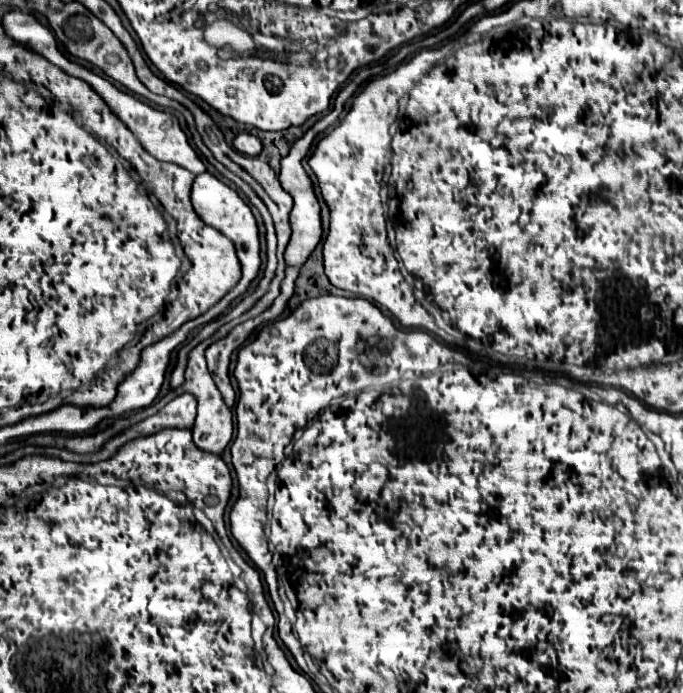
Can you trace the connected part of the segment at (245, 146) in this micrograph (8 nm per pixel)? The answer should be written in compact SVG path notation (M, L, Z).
M239 134L235 140L233 140L233 146L239 150L239 152L243 152L243 154L247 154L247 156L259 156L261 154L261 140L257 138L257 136L253 136L253 134Z

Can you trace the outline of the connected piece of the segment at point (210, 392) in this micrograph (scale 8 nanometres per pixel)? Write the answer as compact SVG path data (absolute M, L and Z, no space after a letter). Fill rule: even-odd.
M205 344L197 346L191 354L189 354L189 364L185 370L185 384L183 384L185 392L191 392L197 398L199 404L199 412L197 414L197 438L201 440L209 440L209 454L217 454L221 456L221 452L225 450L225 446L231 442L233 436L233 414L227 408L227 404L223 402L223 398L219 396L219 390L215 388L215 380L213 376L207 372L207 362L205 362Z

